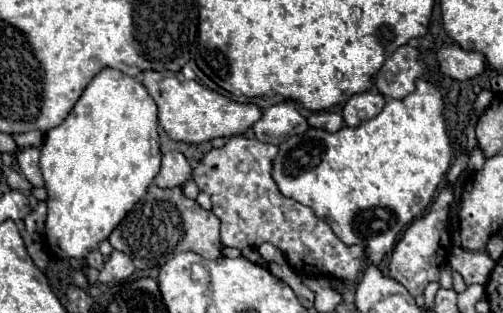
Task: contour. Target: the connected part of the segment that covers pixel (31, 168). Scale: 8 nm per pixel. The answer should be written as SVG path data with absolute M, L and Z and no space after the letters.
M22 148L16 152L16 162L22 174L32 182L32 186L44 186L44 178L40 174L40 150L38 148Z

